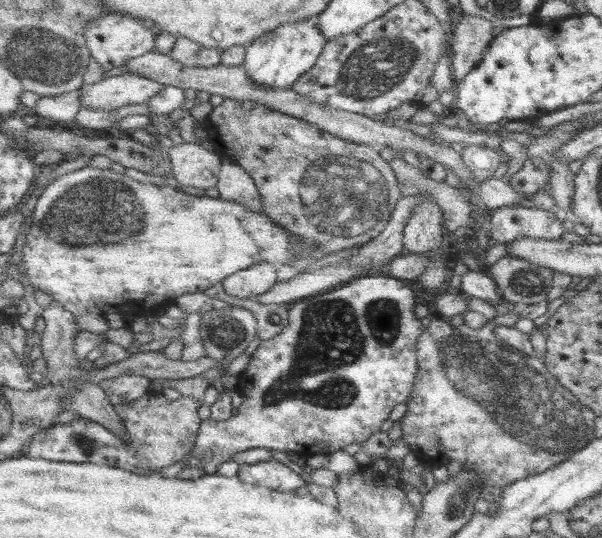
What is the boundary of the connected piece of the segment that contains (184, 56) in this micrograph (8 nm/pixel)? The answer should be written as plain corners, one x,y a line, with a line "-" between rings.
180,36
171,56
187,66
216,67
221,64
222,54
218,48
204,47
201,43

